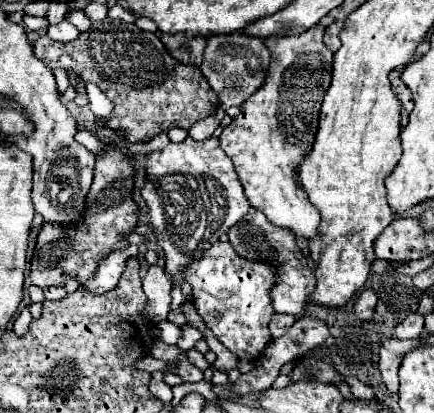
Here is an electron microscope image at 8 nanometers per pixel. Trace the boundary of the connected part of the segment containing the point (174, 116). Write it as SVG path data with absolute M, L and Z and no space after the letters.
M105 20L105 22L93 24L91 30L79 34L77 40L71 40L67 44L55 42L49 36L39 36L33 48L35 48L35 56L43 60L51 70L71 68L75 76L83 78L85 82L97 84L99 90L115 104L113 112L107 118L101 118L99 124L113 128L113 130L123 130L131 144L143 142L145 138L153 138L159 132L171 130L171 128L189 130L197 120L203 120L215 114L215 110L219 108L219 98L209 86L209 82L205 80L205 76L201 74L201 70L193 70L193 66L181 66L175 58L169 56L169 52L165 50L157 34L143 32L135 24Z

